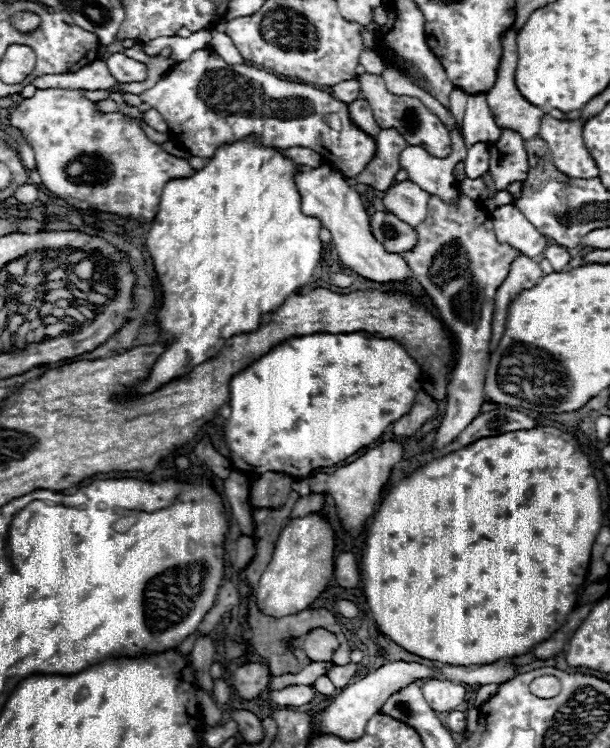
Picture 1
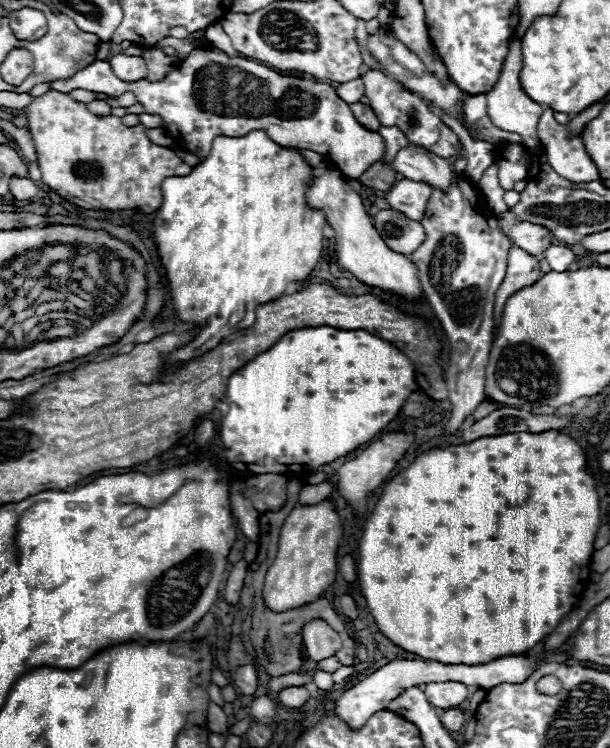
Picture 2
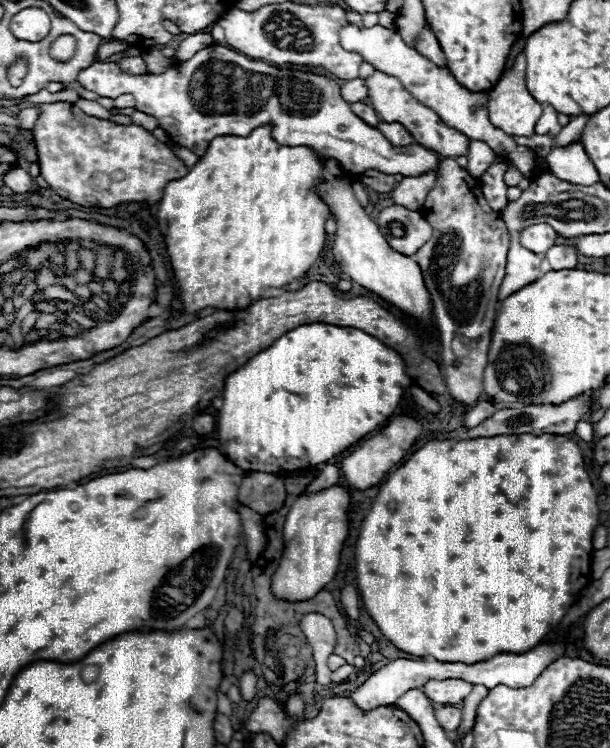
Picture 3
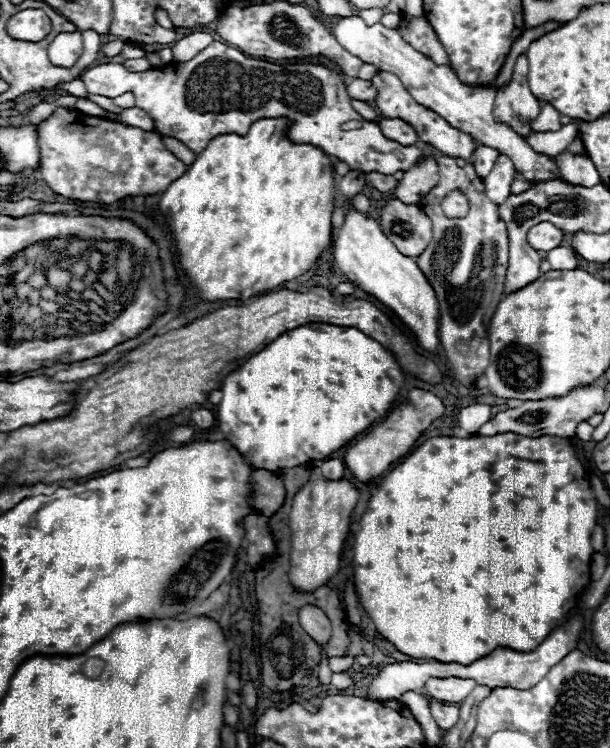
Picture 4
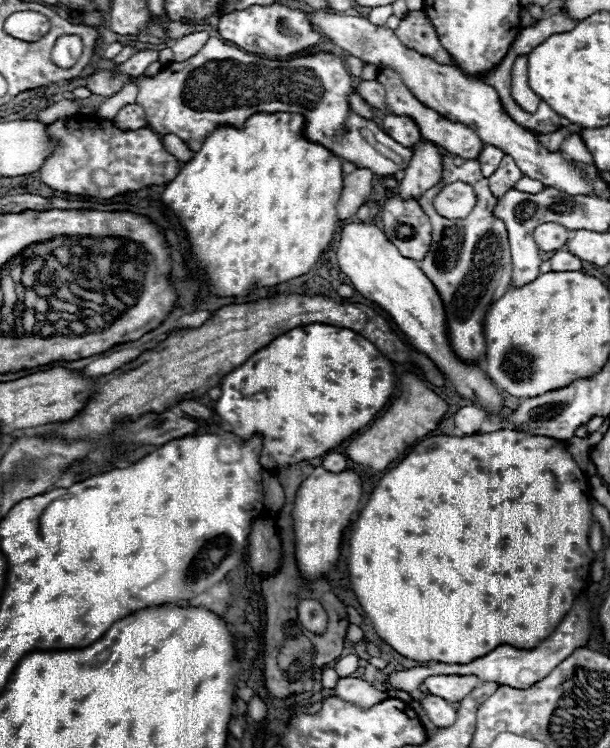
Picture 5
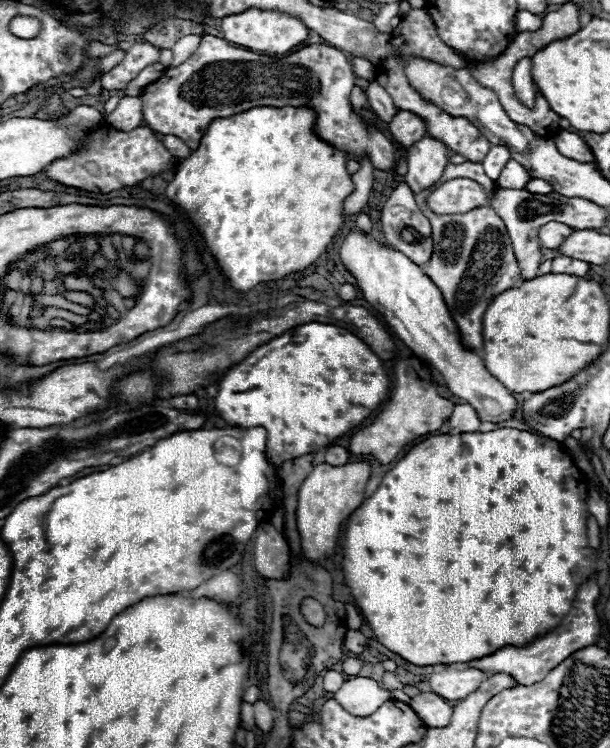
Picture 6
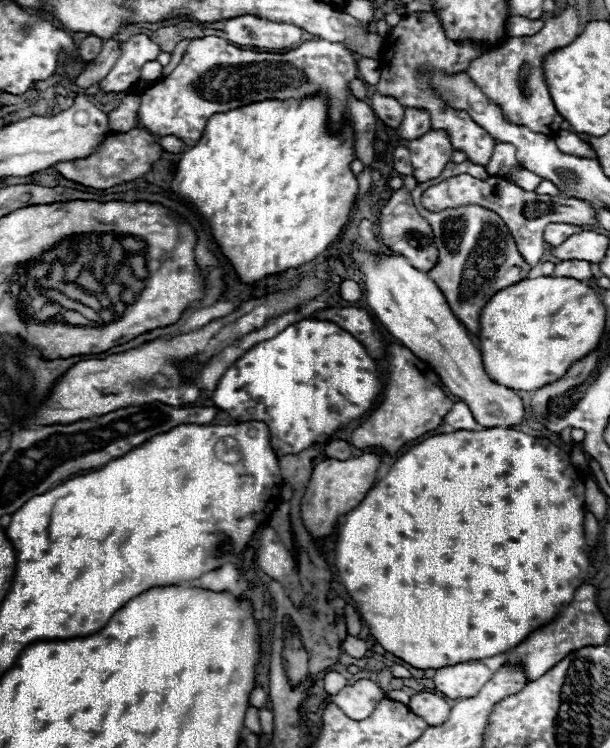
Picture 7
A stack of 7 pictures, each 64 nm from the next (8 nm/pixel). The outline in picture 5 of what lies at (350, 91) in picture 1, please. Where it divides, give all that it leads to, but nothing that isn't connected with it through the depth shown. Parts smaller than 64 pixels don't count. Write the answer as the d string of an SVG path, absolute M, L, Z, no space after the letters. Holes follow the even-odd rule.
M362 80L362 82L360 82L358 86L354 86L352 90L354 90L358 96L362 96L372 108L380 108L384 114L388 114L386 102L384 102L386 92L384 92L382 84L378 84L376 80Z

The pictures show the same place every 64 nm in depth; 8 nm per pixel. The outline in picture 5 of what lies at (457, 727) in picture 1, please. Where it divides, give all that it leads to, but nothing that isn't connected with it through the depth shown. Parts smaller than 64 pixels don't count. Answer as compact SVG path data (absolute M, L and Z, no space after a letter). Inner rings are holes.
M426 694L422 698L422 706L426 708L428 716L434 720L434 724L438 728L448 728L454 724L456 720L456 708L452 708L446 700L438 698L438 696L432 696L432 694Z

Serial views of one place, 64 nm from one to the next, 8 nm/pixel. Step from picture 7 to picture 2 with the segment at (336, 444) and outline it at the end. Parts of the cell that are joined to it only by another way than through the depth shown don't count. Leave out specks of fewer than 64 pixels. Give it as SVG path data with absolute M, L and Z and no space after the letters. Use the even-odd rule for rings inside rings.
M324 482L324 484L318 484L318 486L304 486L300 490L300 498L298 498L298 504L300 506L314 506L314 504L320 504L324 502L328 496L332 496L334 488L330 482Z

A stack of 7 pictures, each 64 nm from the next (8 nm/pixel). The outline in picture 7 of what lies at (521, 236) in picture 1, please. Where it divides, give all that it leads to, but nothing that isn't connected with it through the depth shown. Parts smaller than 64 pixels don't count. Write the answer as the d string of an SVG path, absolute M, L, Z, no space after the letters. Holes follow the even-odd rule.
M548 224L544 230L544 242L550 246L558 246L562 244L562 240L566 240L566 236L572 236L576 232L576 228L572 224Z

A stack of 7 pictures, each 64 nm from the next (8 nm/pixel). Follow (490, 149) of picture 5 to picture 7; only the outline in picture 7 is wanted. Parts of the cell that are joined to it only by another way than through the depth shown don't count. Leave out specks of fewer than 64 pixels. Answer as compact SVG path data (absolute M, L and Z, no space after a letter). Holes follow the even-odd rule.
M498 142L494 146L490 162L486 164L486 172L488 172L488 176L504 176L514 164L518 164L516 148L512 144Z

